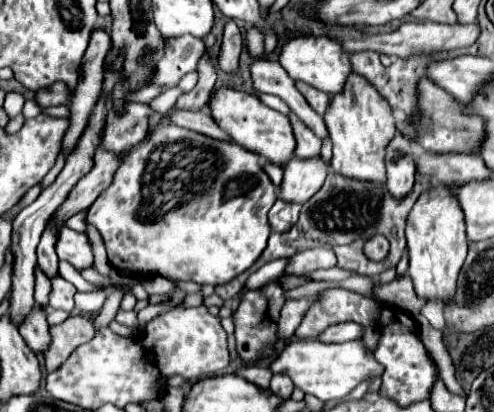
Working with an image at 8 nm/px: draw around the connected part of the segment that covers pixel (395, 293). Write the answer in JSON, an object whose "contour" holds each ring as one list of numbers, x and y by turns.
{"contour":[[400,275,390,283,378,283,372,289,370,295,376,303,380,305,396,305,406,309,408,313,420,313,420,309,426,305,426,299,420,299,412,287,412,279,408,279,408,275]]}

